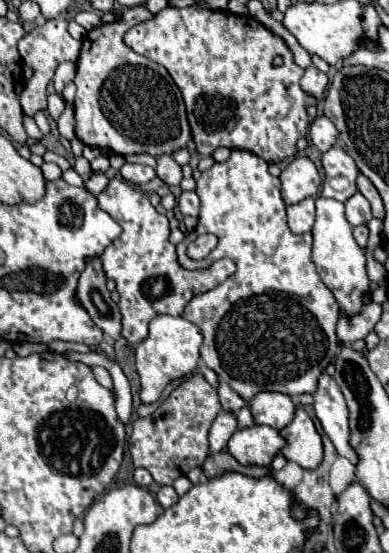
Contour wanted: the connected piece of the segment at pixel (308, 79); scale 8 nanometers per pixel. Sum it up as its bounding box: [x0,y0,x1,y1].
[300,66,328,102]

